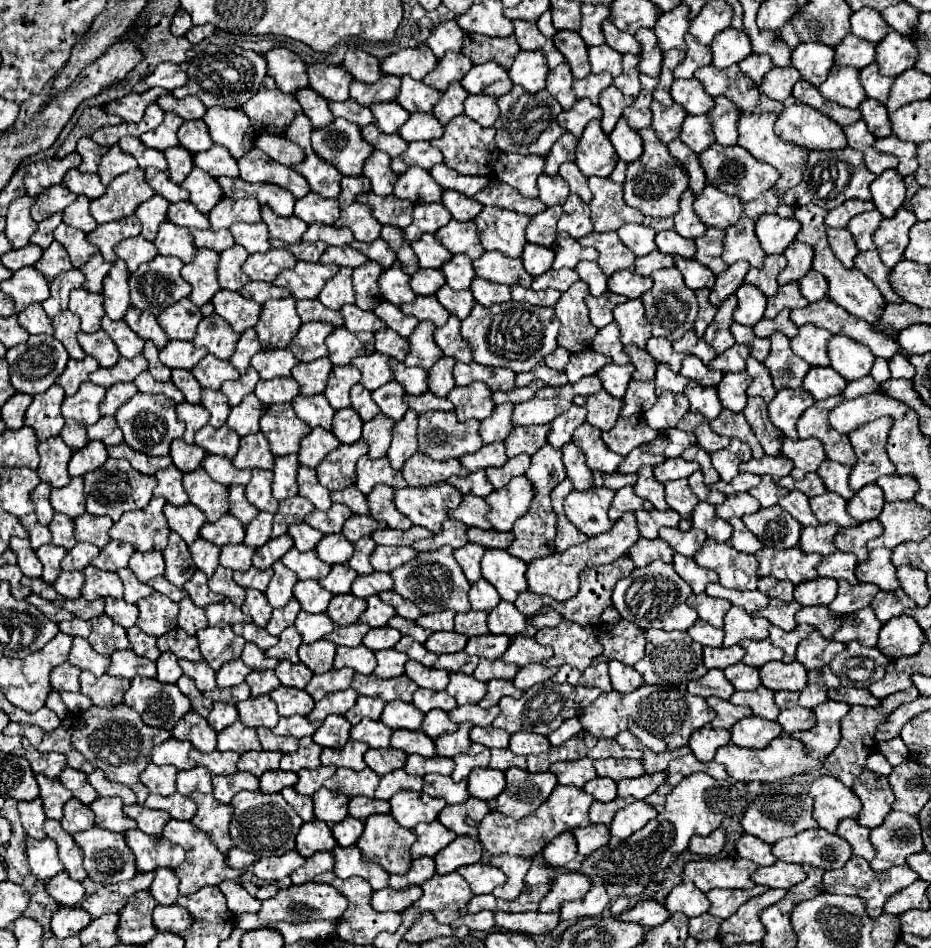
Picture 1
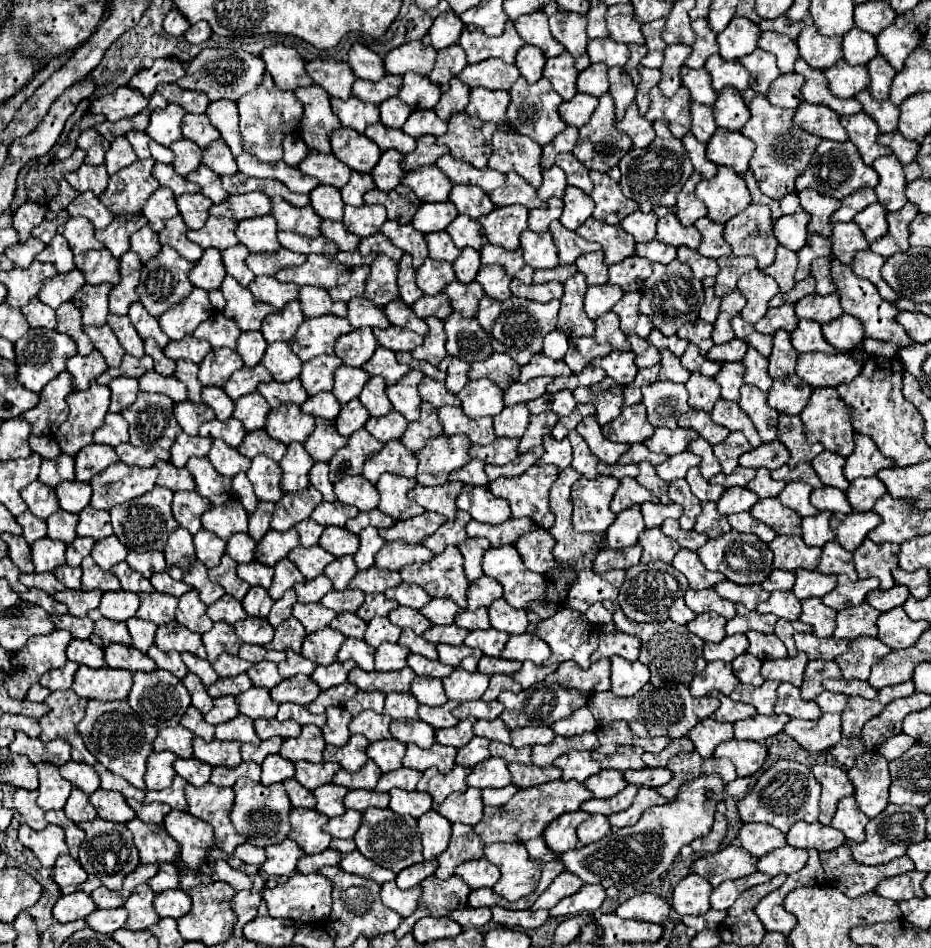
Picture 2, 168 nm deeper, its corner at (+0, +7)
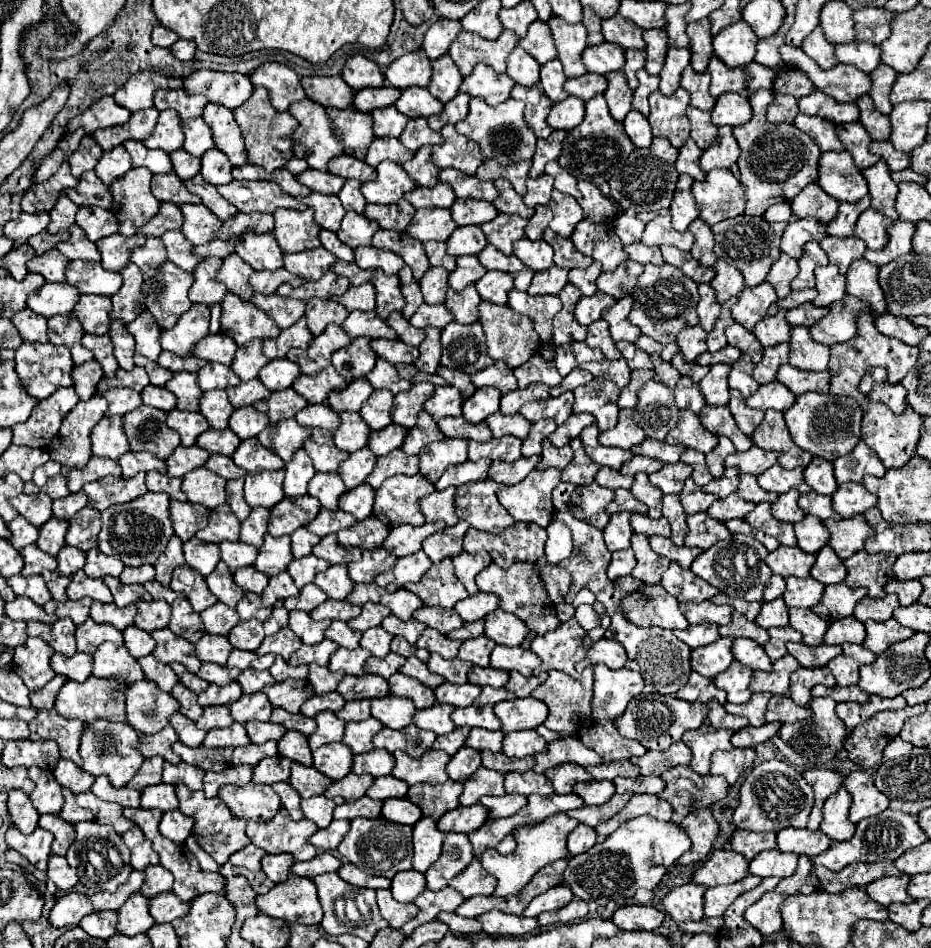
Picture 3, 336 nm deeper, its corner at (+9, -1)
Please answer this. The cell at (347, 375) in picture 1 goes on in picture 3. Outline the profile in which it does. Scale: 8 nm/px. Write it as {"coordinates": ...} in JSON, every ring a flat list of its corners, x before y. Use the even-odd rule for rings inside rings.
{"coordinates":[[356,377,356,381,350,381,344,389,340,389,340,393,332,393,332,397,328,397,328,405,336,413,360,411,362,403,370,397,372,391,374,389,366,377]]}

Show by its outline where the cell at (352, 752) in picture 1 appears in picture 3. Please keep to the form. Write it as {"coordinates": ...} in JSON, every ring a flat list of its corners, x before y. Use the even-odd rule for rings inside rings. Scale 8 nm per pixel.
{"coordinates":[[344,743,324,745,316,749,312,755,314,755,314,767,334,781,344,779,350,773,354,753]]}

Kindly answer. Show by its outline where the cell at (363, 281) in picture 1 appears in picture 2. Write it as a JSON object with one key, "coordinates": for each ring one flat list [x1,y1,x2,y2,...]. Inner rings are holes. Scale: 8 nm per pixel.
{"coordinates":[[379,255,371,265,371,275,365,285,365,297,377,307,385,307,399,297,397,287,397,263,385,255]]}

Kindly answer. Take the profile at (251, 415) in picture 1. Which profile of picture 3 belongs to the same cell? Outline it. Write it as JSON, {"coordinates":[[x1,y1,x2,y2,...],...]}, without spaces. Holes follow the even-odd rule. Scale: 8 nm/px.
{"coordinates":[[240,407,240,409,234,409,234,413,230,415,230,429,240,439,256,437,266,425,268,425,268,417,264,417,264,413,256,411,254,407,252,409]]}

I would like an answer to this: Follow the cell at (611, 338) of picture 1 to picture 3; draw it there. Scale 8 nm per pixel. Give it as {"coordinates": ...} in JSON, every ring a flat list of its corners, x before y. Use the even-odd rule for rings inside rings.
{"coordinates":[[598,319,596,323,588,325,588,337,586,337,586,345,588,347,596,347,600,349,608,359,620,359,622,353,616,349,610,331,608,331,608,323,604,319]]}

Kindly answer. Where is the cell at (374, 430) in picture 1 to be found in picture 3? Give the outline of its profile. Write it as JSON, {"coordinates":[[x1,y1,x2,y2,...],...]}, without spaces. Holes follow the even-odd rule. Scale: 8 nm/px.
{"coordinates":[[388,425,386,429,380,429,380,431,372,431,370,433,370,439,368,439,368,449,374,453,374,455,386,455,394,449,398,449,402,445,406,437,406,427,402,425]]}

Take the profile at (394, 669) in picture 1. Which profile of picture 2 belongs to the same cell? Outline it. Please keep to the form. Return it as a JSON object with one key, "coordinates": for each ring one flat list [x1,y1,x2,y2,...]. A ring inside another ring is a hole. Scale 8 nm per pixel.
{"coordinates":[[383,643,375,651,375,669,377,671,397,671,407,667,409,649,397,643]]}

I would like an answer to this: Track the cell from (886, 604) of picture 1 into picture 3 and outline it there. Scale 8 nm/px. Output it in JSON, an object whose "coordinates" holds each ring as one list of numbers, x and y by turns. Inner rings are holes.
{"coordinates":[[890,593,886,595,884,599,870,599,870,597,864,597,862,601,858,601,856,609,854,609,854,617,858,621,868,621,868,619,874,619,874,621,888,621,892,617,892,611,898,607,898,597,896,593]]}

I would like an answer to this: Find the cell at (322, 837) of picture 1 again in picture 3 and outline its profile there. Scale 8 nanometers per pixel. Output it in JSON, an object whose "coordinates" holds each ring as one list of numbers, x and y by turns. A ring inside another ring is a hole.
{"coordinates":[[282,807,268,823,248,821,246,833,250,841,266,853,290,853,296,861,308,861,316,857,316,847,308,839,318,831,310,819,294,821]]}

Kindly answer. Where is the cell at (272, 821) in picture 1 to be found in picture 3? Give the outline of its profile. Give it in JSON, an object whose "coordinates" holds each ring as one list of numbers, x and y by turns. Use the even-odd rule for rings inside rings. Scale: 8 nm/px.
{"coordinates":[[226,785,220,789,218,797,228,805,228,809,236,817,254,819,260,823,270,821,280,809,280,797,272,791,270,785]]}

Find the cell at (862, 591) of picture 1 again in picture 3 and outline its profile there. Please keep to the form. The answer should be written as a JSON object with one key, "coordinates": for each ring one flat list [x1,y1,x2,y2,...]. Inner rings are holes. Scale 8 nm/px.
{"coordinates":[[838,583,838,585,828,585,824,591,824,597,820,599,818,605,812,607,812,611,816,615,820,615,822,619,826,619,828,623,848,617,852,615,856,603,860,599,866,597,866,589,858,587,858,589,850,589,846,583]]}

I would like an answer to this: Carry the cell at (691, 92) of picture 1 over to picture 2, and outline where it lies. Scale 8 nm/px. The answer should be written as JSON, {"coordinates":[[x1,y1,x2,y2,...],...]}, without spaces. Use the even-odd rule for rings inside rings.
{"coordinates":[[683,67,681,69,681,79,683,79,683,85,691,91,691,101,703,103,703,105,713,105,715,103,717,93,713,91,711,77,703,67,701,69]]}

